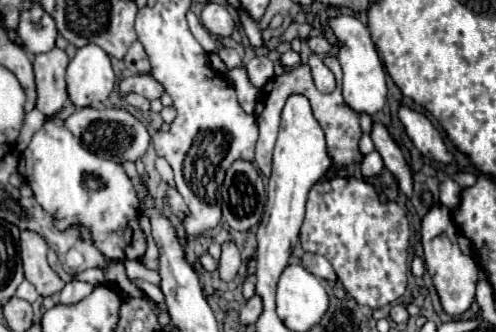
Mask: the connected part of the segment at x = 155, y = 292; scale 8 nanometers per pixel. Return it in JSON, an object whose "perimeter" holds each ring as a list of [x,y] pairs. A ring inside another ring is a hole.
{"perimeter":[[[135,281],[135,285],[137,287],[141,287],[151,299],[155,299],[159,305],[163,305],[165,303],[165,297],[163,297],[163,291],[157,287],[157,285],[151,285],[151,283],[147,283],[147,281]]]}

